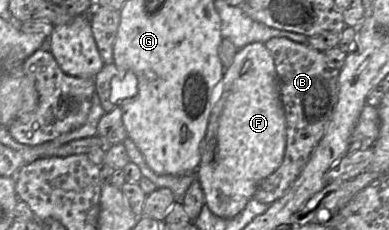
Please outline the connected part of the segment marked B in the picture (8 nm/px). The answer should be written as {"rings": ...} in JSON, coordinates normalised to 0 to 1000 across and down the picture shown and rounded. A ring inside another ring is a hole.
{"rings":[[[702,161],[679,191],[704,257],[735,513],[735,643],[725,709],[666,800],[650,852],[661,874],[697,891],[769,770],[830,600],[869,439],[874,304],[843,274],[833,226],[789,187],[758,183],[735,161]]]}

